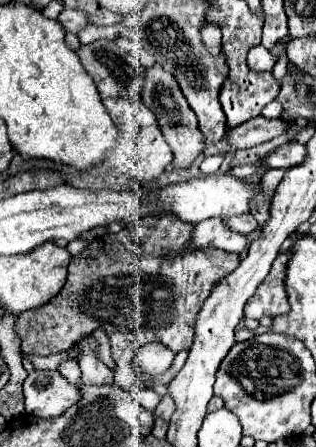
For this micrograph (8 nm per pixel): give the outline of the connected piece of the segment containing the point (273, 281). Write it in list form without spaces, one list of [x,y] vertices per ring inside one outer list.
[[[289,251],[277,255],[269,275],[245,305],[245,317],[249,319],[261,319],[263,315],[277,317],[289,311],[289,301],[285,295],[285,263],[289,263]]]

